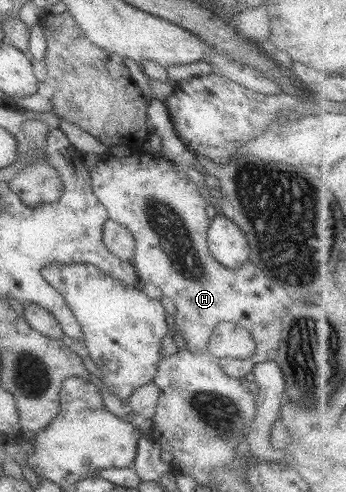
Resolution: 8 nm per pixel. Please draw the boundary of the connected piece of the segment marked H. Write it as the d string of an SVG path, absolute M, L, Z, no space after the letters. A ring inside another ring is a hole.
M134 152L126 157L116 157L106 154L99 158L89 173L91 188L98 202L106 210L107 218L121 224L130 232L135 240L133 268L139 283L150 283L160 288L164 296L168 296L174 304L174 329L182 341L181 344L193 355L201 356L207 350L207 343L212 330L220 322L228 322L244 328L255 345L254 353L246 359L220 359L222 373L230 378L244 378L253 370L258 362L272 361L276 357L281 319L292 305L293 299L273 279L268 278L262 270L252 263L240 265L236 269L228 269L219 265L210 256L207 247L207 228L210 220L205 211L207 203L196 186L180 166L164 161L156 155L151 155L149 162L140 161L140 152Z

